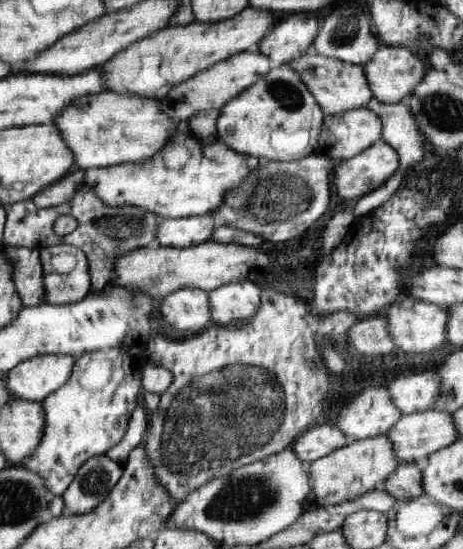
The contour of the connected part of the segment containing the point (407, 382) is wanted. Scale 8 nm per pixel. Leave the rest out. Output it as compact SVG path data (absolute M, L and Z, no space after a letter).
M417 373L411 377L400 377L385 385L393 405L404 415L431 410L437 401L439 388L441 381L437 373Z

